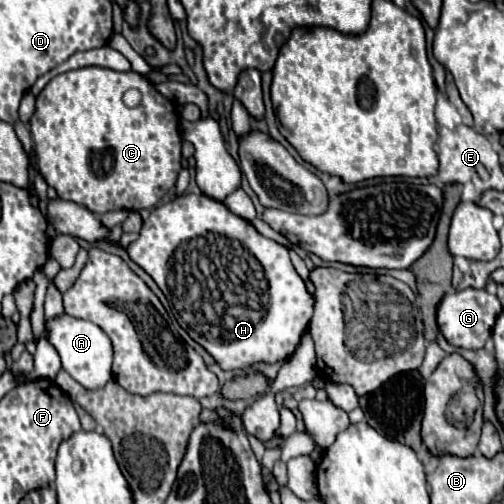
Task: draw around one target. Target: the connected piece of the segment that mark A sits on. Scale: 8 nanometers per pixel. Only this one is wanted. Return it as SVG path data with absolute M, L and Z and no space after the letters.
M68 314L50 318L46 322L48 342L56 348L62 360L62 368L84 388L94 390L102 388L106 382L112 380L112 344L110 338L90 320L72 318Z

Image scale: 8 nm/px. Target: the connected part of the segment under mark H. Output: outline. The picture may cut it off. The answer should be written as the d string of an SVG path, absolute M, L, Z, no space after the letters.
M182 194L152 210L138 238L122 248L126 248L132 262L152 276L158 288L166 294L178 324L192 336L192 340L216 358L222 370L248 368L254 362L288 360L300 344L300 336L314 310L314 298L306 292L302 278L294 270L288 248L264 238L248 220L232 214L222 202L204 194Z

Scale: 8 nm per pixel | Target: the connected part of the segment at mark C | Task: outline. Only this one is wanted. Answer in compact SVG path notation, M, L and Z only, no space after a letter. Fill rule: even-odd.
M88 66L58 74L38 96L30 126L38 156L38 170L46 178L48 186L52 186L62 200L82 204L94 214L104 214L120 208L154 208L160 198L176 184L178 172L182 170L182 136L178 130L176 104L164 98L142 74L136 72L116 72L108 68ZM128 88L138 88L142 92L140 106L128 108L122 104L122 94Z

